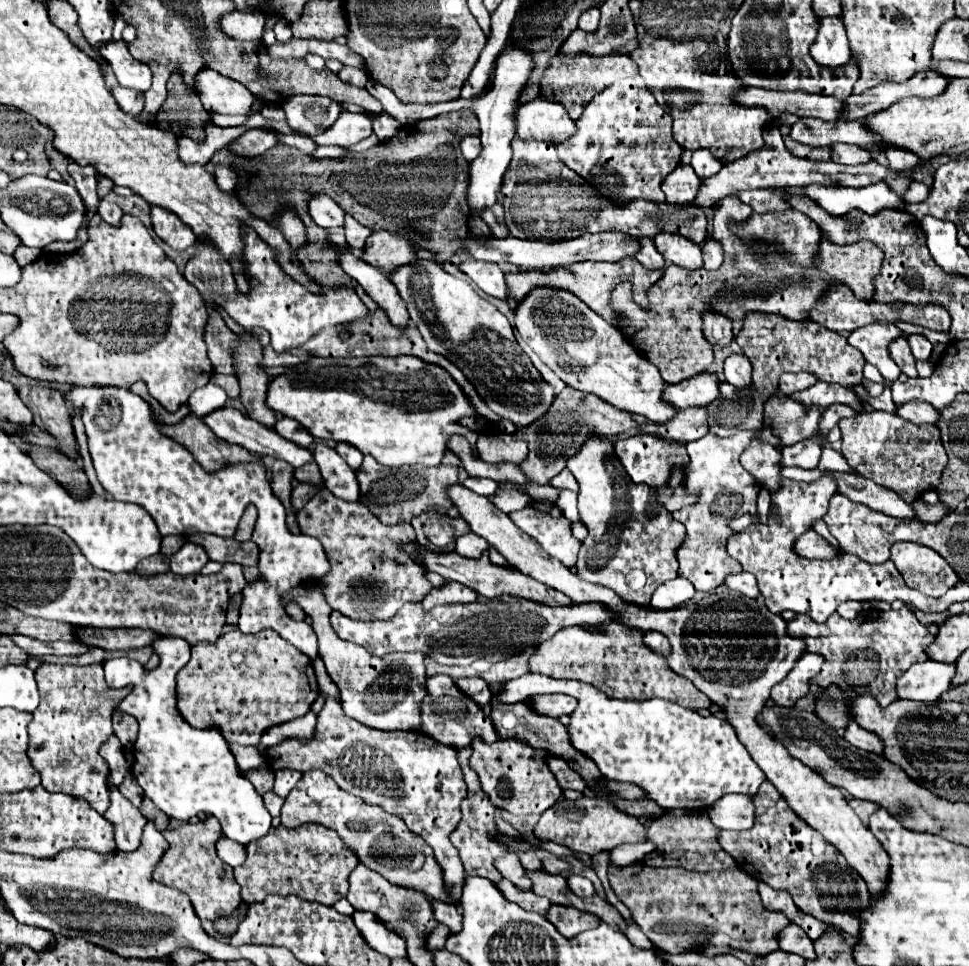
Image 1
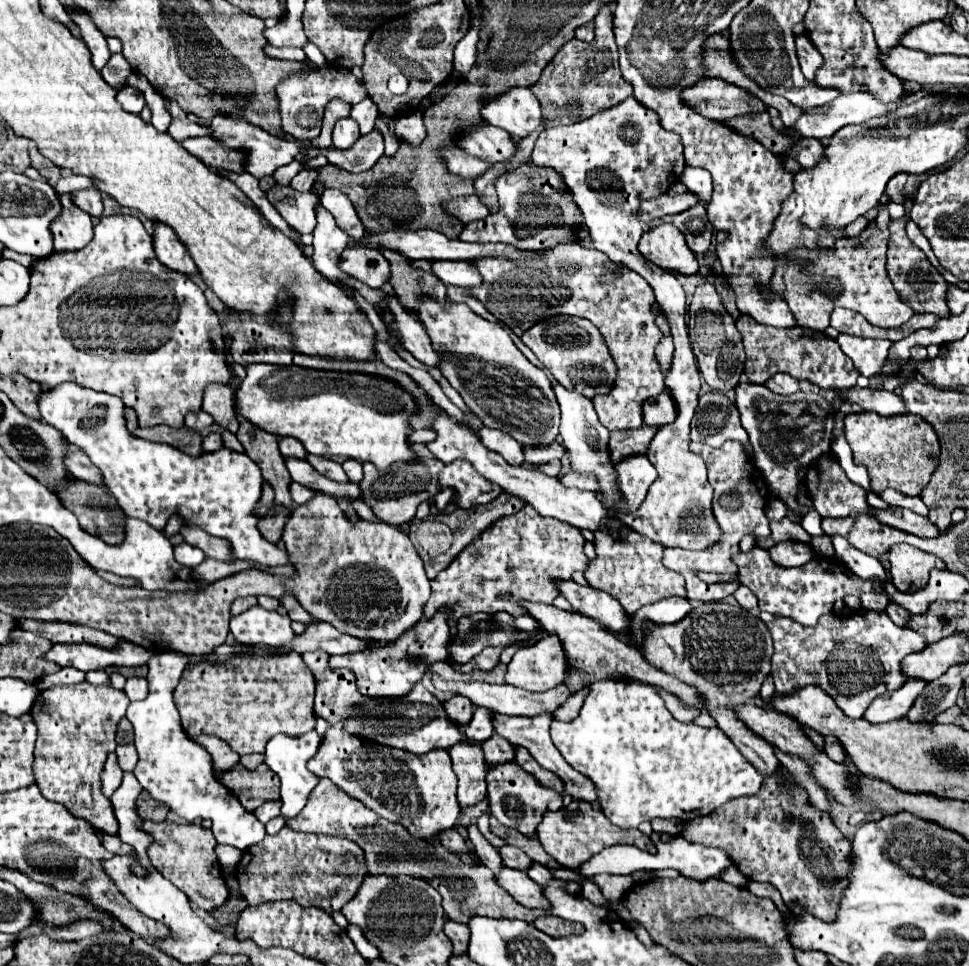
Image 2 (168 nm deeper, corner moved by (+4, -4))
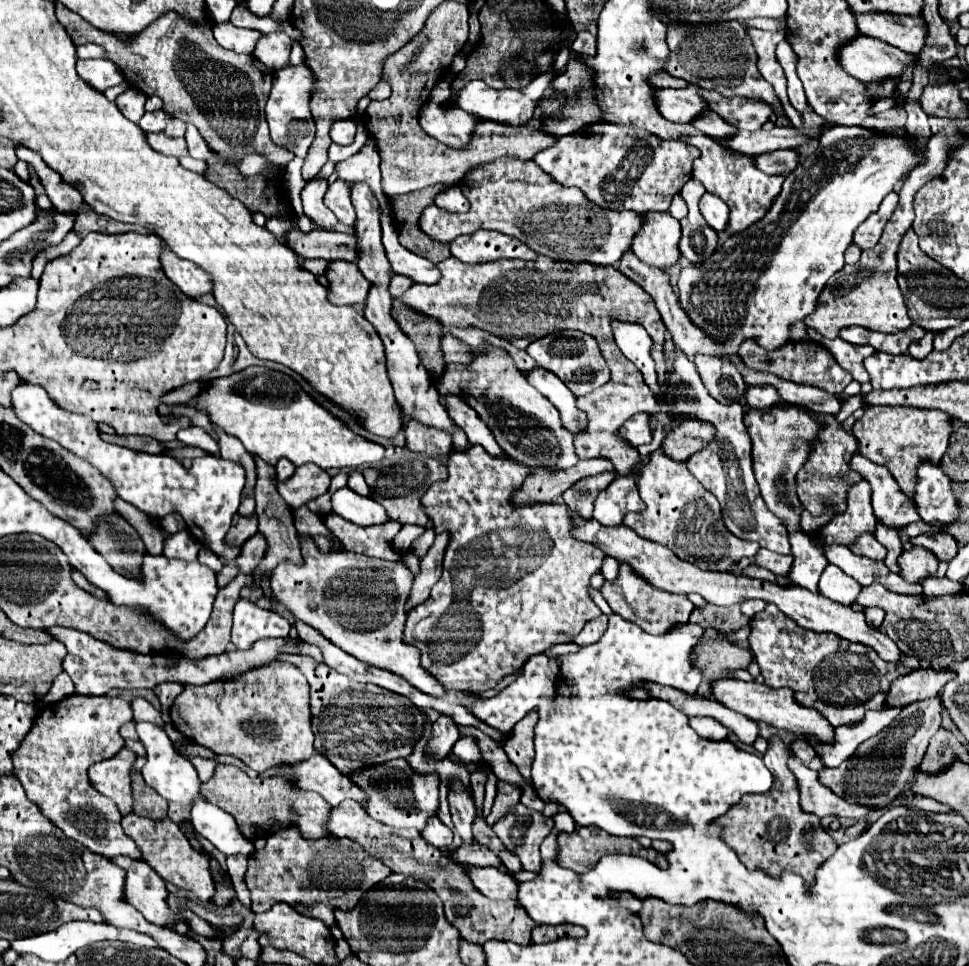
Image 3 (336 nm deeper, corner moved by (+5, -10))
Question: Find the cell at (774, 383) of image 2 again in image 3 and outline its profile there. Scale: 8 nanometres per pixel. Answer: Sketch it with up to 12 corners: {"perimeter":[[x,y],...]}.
{"perimeter":[[772,385],[748,387],[746,401],[762,409],[780,403]]}

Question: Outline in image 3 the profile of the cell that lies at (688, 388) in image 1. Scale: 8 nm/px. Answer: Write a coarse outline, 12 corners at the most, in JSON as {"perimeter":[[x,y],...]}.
{"perimeter":[[632,415],[622,437],[634,447],[652,443],[652,415]]}

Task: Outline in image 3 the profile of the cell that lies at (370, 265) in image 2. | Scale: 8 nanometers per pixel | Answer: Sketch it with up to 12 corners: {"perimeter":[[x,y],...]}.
{"perimeter":[[332,261],[330,301],[366,303],[372,283],[352,261]]}

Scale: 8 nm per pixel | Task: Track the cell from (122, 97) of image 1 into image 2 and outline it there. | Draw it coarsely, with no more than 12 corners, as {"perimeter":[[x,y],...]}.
{"perimeter":[[123,87],[117,101],[129,113],[139,115],[145,107],[143,95]]}

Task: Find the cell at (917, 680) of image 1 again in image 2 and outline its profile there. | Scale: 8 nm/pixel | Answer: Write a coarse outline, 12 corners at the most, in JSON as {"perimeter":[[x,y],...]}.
{"perimeter":[[925,681],[883,693],[863,713],[869,723],[901,719]]}

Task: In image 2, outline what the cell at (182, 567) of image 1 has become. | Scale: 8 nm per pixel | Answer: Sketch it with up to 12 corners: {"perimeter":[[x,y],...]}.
{"perimeter":[[181,543],[175,547],[175,561],[195,569],[205,553]]}

